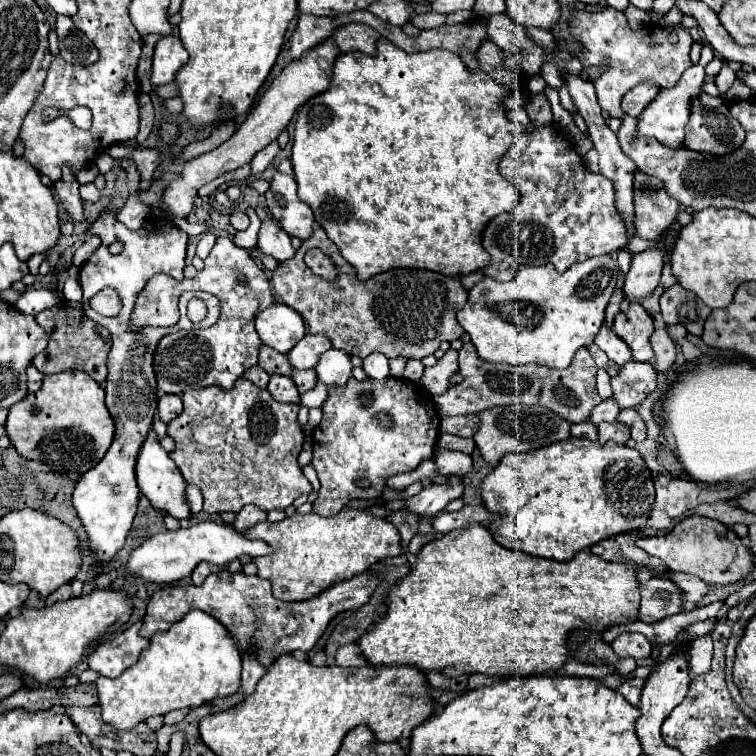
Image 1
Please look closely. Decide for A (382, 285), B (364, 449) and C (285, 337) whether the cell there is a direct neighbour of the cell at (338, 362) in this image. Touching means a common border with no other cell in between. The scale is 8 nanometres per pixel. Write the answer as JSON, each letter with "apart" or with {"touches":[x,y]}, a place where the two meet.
{"A":{"touches":[342,350]},"B":{"touches":[341,386]},"C":"apart"}

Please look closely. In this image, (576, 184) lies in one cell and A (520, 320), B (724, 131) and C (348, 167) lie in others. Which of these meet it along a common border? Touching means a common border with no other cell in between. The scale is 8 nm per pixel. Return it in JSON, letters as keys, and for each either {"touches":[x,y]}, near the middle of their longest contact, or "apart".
{"A":{"touches":[545,264]},"B":"apart","C":{"touches":[504,211]}}

